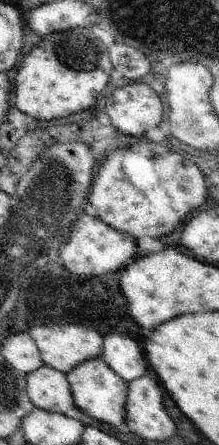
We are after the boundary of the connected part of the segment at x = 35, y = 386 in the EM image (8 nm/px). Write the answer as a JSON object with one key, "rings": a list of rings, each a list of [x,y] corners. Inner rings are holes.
{"rings":[[[42,365],[25,378],[28,398],[35,408],[64,415],[75,405],[67,374]]]}

